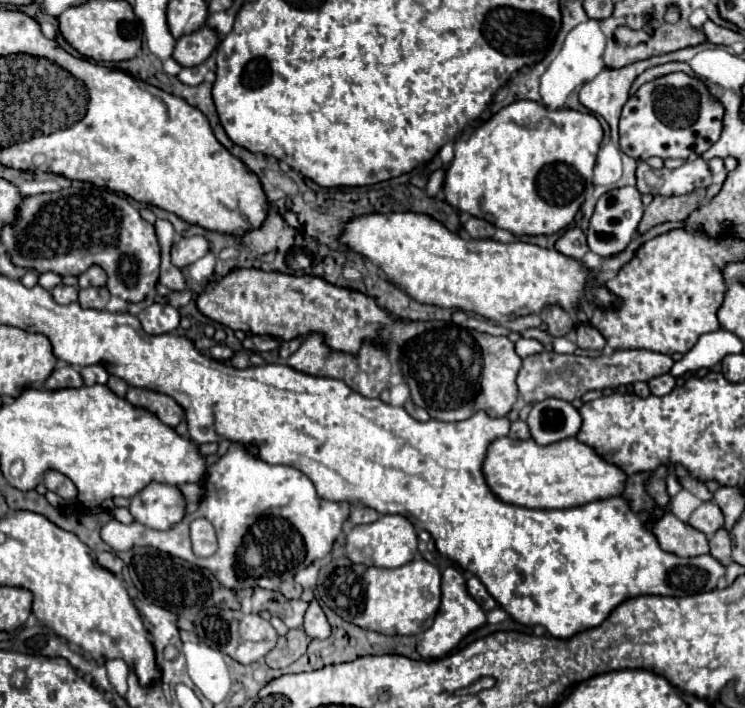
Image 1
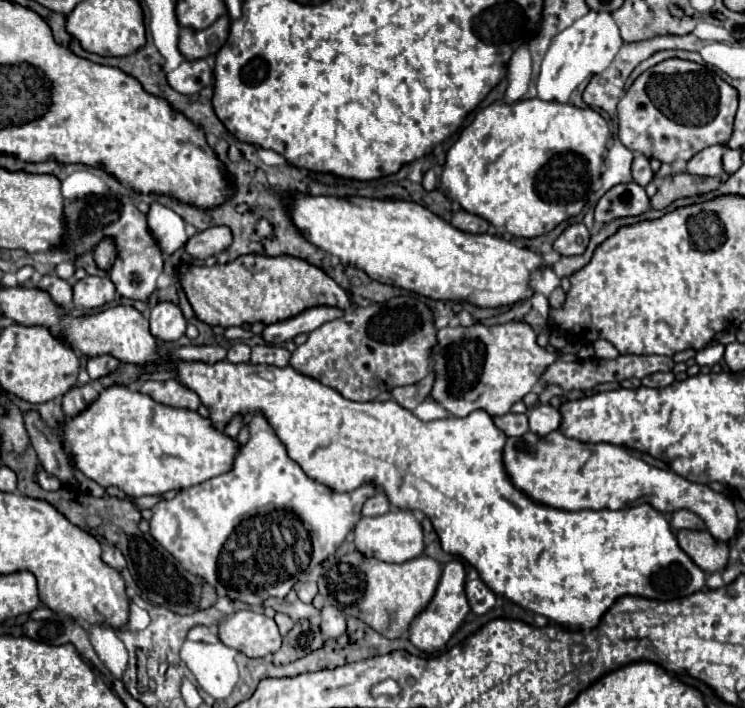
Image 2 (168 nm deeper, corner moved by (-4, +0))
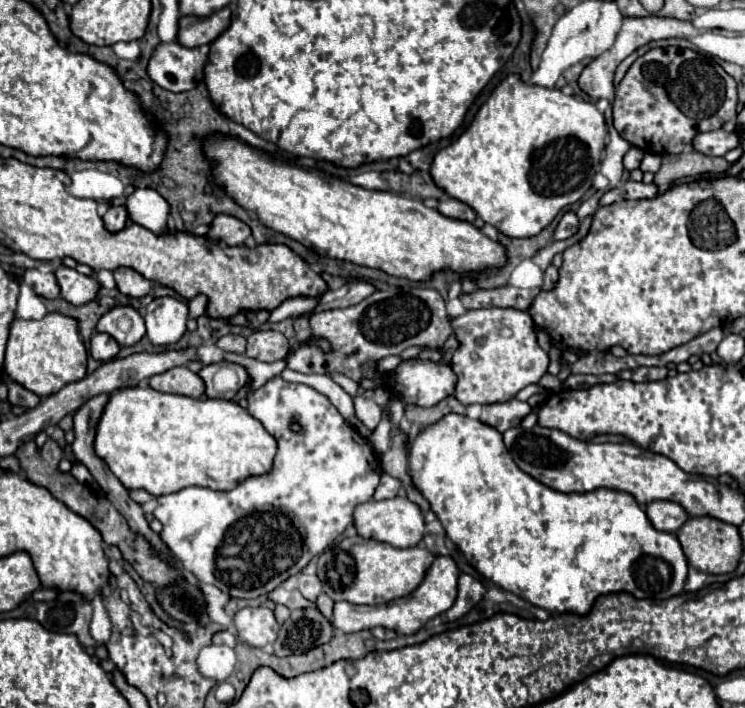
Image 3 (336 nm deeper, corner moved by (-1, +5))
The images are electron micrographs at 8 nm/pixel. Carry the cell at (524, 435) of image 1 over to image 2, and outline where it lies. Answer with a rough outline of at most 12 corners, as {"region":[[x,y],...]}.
{"region":[[504,414],[494,418],[506,436],[528,432],[526,414]]}

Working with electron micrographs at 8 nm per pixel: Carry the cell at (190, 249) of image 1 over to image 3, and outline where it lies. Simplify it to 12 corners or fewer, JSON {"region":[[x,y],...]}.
{"region":[[219,215],[207,233],[213,241],[243,245],[249,225],[233,215]]}

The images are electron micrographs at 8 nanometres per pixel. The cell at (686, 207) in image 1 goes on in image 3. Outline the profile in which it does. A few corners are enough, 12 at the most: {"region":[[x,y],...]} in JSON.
{"region":[[697,151],[663,155],[655,183],[719,175],[723,157]]}

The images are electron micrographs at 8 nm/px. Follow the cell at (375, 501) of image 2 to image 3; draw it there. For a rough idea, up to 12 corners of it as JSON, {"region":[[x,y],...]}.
{"region":[[381,473],[373,499],[395,497],[401,481]]}

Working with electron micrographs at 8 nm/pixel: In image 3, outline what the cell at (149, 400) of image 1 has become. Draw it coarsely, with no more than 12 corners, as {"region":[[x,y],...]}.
{"region":[[177,365],[149,379],[161,393],[201,397],[203,379]]}

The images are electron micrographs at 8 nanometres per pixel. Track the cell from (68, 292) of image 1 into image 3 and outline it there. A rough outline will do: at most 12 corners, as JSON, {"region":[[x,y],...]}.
{"region":[[25,269],[21,281],[43,299],[59,297],[51,271]]}

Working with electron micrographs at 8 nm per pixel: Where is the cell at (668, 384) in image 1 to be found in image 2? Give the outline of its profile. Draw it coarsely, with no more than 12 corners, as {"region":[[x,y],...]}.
{"region":[[656,372],[642,380],[650,388],[666,388],[674,382],[672,372]]}

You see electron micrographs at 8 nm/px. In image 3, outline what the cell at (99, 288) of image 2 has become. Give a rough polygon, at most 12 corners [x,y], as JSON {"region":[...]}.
{"region":[[65,265],[55,269],[61,297],[73,305],[95,299],[97,279]]}

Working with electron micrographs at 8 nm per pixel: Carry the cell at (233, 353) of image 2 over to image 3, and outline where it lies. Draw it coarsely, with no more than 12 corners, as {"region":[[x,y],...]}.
{"region":[[225,335],[217,347],[233,353],[245,353],[247,339]]}

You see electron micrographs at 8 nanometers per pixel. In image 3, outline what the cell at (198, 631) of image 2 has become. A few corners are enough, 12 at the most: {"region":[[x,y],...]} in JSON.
{"region":[[221,631],[213,637],[213,645],[235,647],[233,631]]}

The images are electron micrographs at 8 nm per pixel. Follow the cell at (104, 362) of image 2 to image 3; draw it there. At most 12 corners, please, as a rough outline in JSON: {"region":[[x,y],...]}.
{"region":[[93,333],[91,357],[109,361],[119,353],[119,343],[107,333]]}

